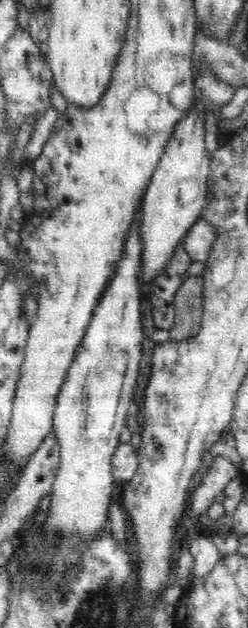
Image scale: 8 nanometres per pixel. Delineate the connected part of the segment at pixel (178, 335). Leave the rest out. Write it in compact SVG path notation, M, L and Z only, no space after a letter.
M188 276L177 290L174 327L169 329L173 341L190 341L200 333L203 316L203 278Z

